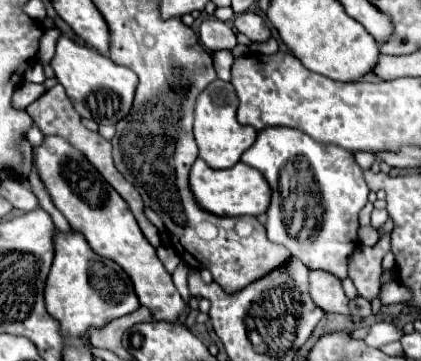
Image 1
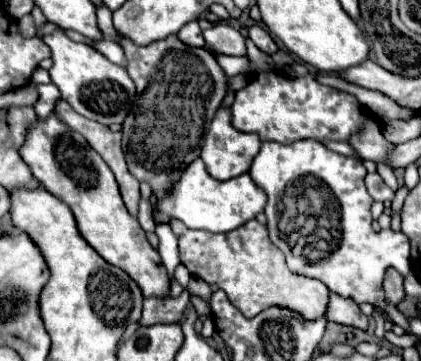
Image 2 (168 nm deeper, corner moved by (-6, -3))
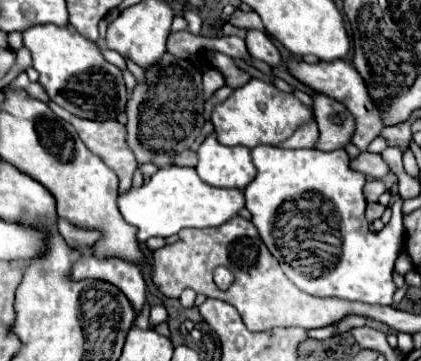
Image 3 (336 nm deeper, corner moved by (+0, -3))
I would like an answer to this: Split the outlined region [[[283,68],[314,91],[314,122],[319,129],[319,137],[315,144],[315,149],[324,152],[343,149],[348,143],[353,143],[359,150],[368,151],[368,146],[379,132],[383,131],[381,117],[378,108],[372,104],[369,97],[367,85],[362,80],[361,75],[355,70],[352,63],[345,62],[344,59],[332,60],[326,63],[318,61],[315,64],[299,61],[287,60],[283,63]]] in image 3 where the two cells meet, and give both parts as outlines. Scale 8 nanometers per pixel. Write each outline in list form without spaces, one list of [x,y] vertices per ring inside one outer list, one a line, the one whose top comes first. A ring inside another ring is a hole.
[[[300,58],[299,61],[297,59],[287,60],[283,63],[283,68],[293,78],[311,88],[314,93],[324,94],[328,98],[344,104],[345,108],[349,109],[353,119],[356,119],[356,127],[353,131],[351,143],[355,144],[361,151],[368,151],[368,146],[371,145],[375,137],[378,137],[379,132],[383,131],[384,126],[382,126],[378,108],[372,104],[369,97],[367,85],[352,66],[352,63],[347,63],[344,59],[337,59],[329,63],[318,61],[315,64],[309,64]]]
[[[314,93],[314,122],[319,129],[319,137],[315,149],[324,152],[343,149],[352,140],[356,119],[350,115],[344,104]]]

